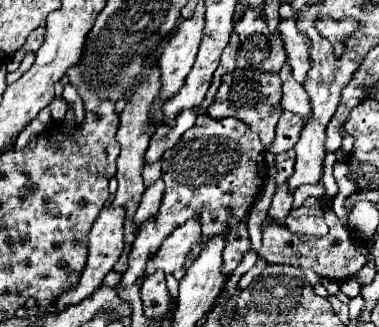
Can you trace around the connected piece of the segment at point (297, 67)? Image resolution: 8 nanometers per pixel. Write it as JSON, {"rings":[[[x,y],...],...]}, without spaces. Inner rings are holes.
{"rings":[[[295,18],[281,19],[277,29],[287,49],[287,63],[293,67],[295,81],[307,81],[307,71],[311,69],[309,59],[311,45],[308,39],[298,30]]]}

